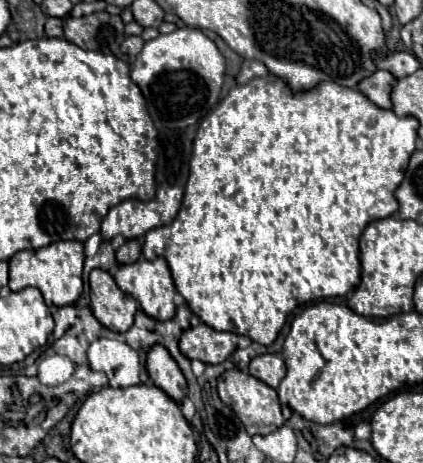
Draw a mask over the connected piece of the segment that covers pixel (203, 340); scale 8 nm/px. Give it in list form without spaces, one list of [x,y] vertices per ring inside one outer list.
[[[209,325],[191,327],[181,337],[181,353],[189,359],[199,359],[203,363],[223,363],[235,349],[237,349],[239,337],[235,333],[227,331],[215,331]]]

